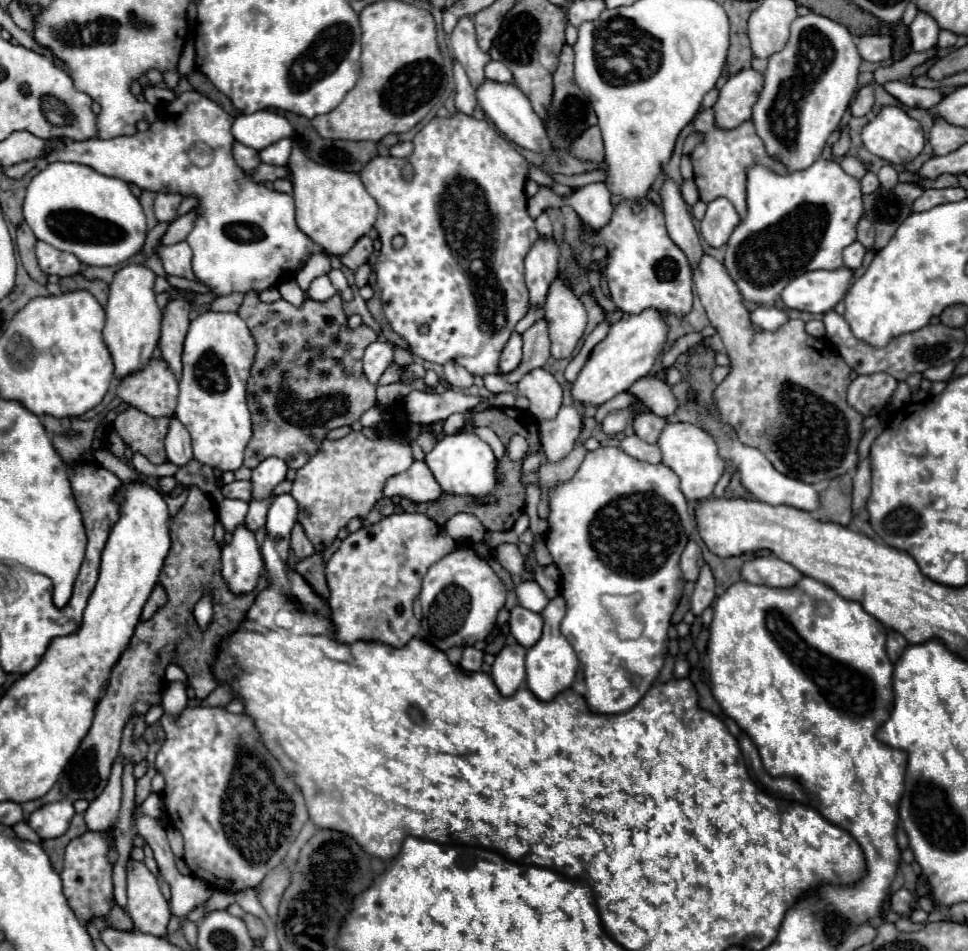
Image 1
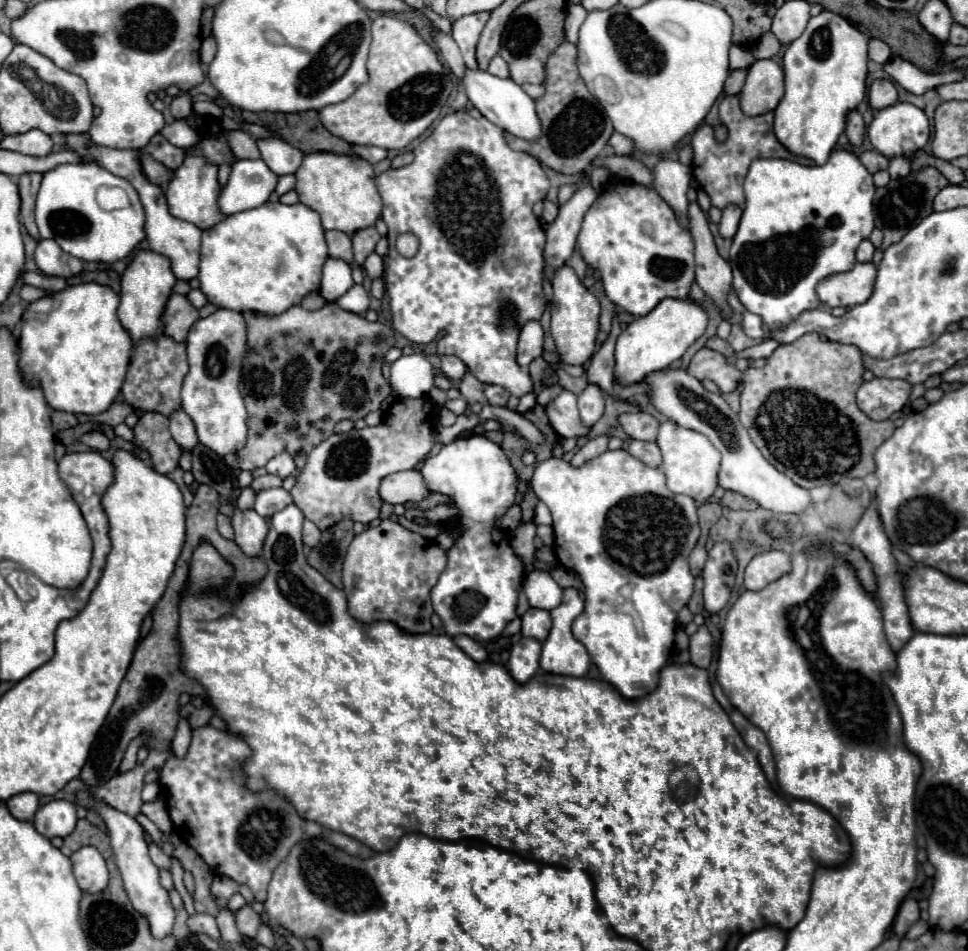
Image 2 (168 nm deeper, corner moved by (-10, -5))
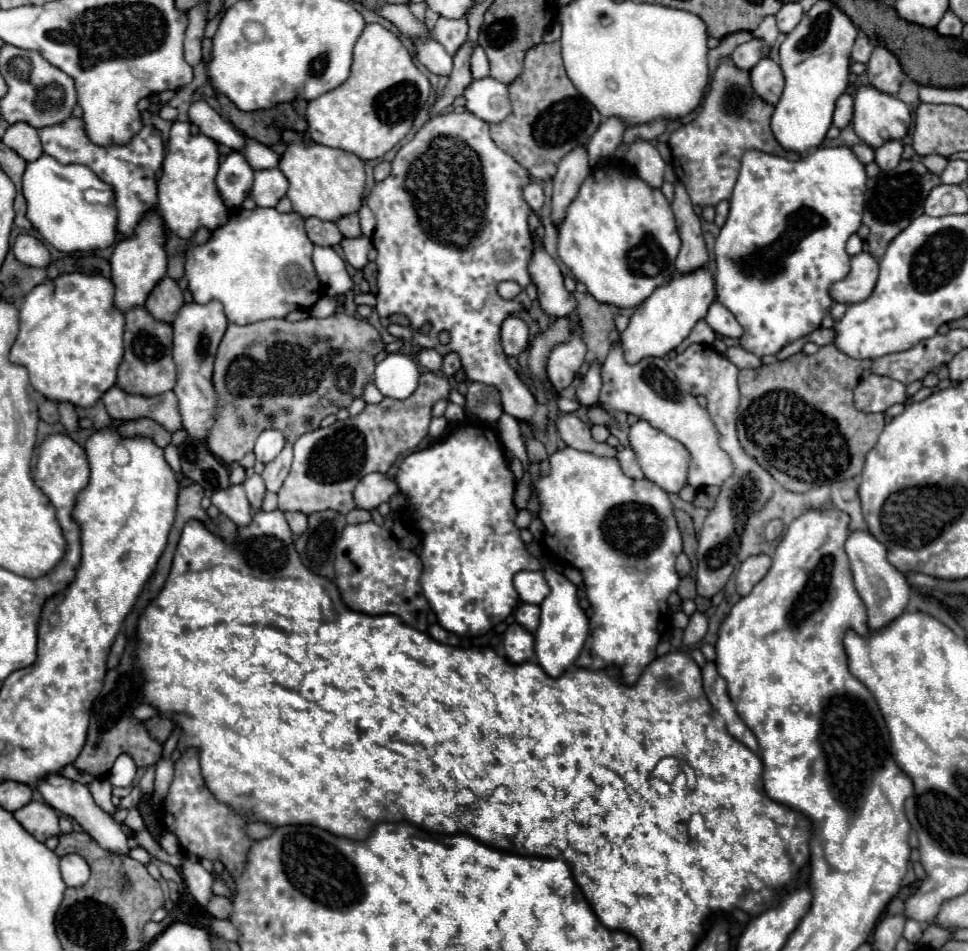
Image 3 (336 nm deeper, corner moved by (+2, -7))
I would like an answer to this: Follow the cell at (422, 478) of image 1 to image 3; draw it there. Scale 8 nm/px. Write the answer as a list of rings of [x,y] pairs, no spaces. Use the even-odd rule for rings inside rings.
[[[370,473],[358,481],[354,489],[354,503],[356,509],[370,511],[380,503],[390,501],[394,493],[398,493],[398,485],[394,483],[394,479],[388,479],[382,473]]]

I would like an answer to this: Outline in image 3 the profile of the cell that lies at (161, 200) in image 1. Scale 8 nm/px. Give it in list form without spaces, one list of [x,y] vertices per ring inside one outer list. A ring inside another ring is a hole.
[[[174,121],[170,129],[168,149],[162,165],[162,175],[158,179],[158,209],[164,217],[166,227],[182,237],[190,239],[198,227],[208,227],[210,231],[218,229],[220,223],[228,221],[228,207],[222,207],[220,195],[216,193],[216,173],[220,167],[218,161],[218,143],[202,133],[192,135],[190,125],[184,121]]]

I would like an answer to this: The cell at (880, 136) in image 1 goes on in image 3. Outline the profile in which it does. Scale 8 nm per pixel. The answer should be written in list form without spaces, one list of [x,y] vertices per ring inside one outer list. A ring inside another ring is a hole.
[[[862,85],[854,97],[854,117],[852,117],[852,127],[856,131],[856,135],[868,143],[870,147],[878,149],[880,145],[884,145],[890,139],[904,139],[910,127],[910,111],[906,107],[906,103],[902,103],[900,99],[888,95],[888,93],[880,93],[876,87],[872,85]]]

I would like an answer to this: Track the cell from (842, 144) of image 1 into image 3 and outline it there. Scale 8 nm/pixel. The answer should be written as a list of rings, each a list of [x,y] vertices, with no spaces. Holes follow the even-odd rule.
[[[842,93],[836,101],[836,111],[834,111],[834,125],[838,129],[844,129],[854,115],[854,107],[852,107],[852,97],[848,93]]]

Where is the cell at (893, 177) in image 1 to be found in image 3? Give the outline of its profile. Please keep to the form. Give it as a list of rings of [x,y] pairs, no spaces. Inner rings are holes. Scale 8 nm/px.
[[[886,141],[880,149],[876,149],[876,163],[882,171],[894,169],[902,159],[902,141]]]

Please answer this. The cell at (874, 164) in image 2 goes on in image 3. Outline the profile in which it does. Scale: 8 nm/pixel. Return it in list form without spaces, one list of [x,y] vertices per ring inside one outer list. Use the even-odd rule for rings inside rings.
[[[858,143],[852,147],[852,151],[856,153],[856,157],[866,165],[870,161],[874,161],[874,149],[870,145],[864,145],[864,143]]]

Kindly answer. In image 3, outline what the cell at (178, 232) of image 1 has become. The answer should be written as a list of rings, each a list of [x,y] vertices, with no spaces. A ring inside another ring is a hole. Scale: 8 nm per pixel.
[[[230,153],[220,165],[216,185],[226,207],[238,209],[252,189],[254,171],[242,153]]]

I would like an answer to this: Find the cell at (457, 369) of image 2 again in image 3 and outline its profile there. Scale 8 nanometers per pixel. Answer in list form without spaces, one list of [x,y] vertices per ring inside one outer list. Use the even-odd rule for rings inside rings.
[[[420,349],[418,363],[430,371],[438,371],[442,367],[442,355],[434,349]]]

